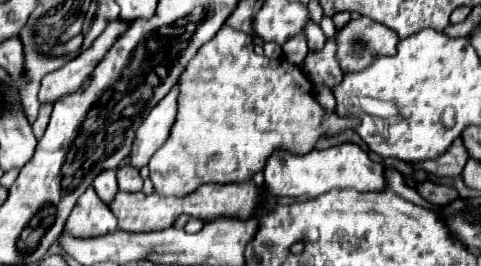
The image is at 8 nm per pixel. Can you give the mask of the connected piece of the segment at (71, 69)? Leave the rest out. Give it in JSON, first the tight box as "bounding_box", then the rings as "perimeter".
{"bounding_box":[38,22,126,102],"perimeter":[[[112,22],[104,34],[100,34],[100,38],[96,38],[96,42],[92,42],[92,46],[88,50],[84,50],[84,54],[78,54],[76,58],[68,60],[60,70],[54,70],[52,74],[46,74],[42,78],[42,86],[38,92],[40,102],[56,102],[58,98],[78,90],[84,80],[88,78],[88,74],[94,70],[94,66],[104,58],[104,54],[108,52],[108,48],[116,42],[116,38],[120,34],[124,34],[126,30],[126,22]]]}

